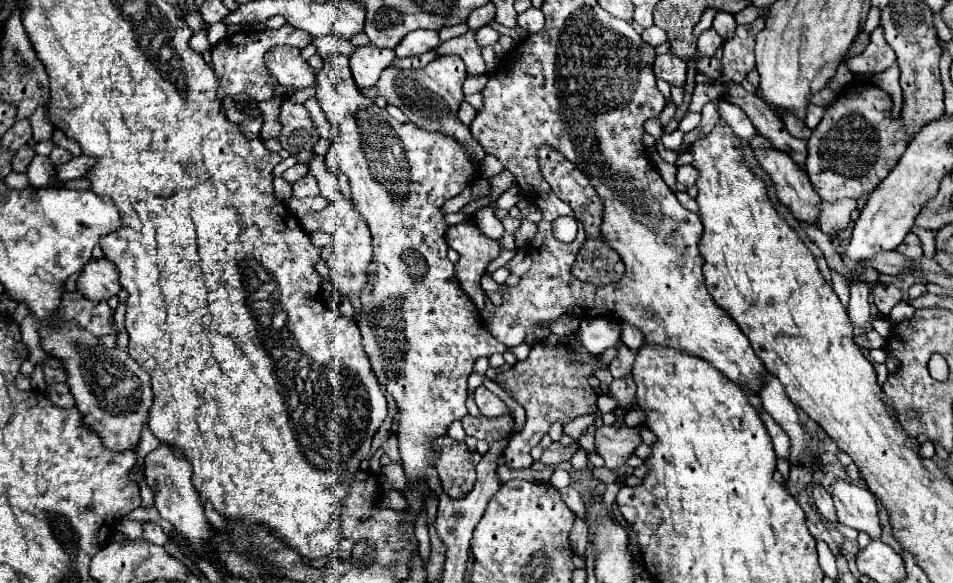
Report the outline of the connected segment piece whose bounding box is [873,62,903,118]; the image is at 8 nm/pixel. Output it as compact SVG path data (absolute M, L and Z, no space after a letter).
M897 62L885 71L875 74L873 77L874 85L883 89L891 96L893 101L891 114L893 118L897 118L900 115L903 105L902 89L899 80L900 69Z

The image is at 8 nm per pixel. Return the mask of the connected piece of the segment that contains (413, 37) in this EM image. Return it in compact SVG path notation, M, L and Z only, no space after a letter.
M421 29L421 31L413 31L409 35L405 35L405 41L401 41L401 45L397 45L395 53L397 57L411 57L411 55L421 55L425 51L433 51L441 45L439 33L433 29Z

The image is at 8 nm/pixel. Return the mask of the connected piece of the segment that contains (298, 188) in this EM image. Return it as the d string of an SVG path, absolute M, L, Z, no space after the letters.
M307 175L293 183L293 197L317 197L317 195L319 195L319 187L313 175Z

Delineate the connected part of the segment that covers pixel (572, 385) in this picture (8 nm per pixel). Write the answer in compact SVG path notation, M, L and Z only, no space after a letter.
M549 335L541 341L537 341L529 357L525 361L519 361L509 371L503 371L497 375L499 385L505 387L505 391L527 411L527 423L521 433L513 435L509 439L509 447L505 449L505 463L511 469L531 467L531 449L539 445L543 435L549 431L553 423L569 423L579 415L595 413L597 405L597 393L589 383L589 377L597 369L605 369L607 363L601 357L595 357L587 353L581 345L581 341L575 335Z

